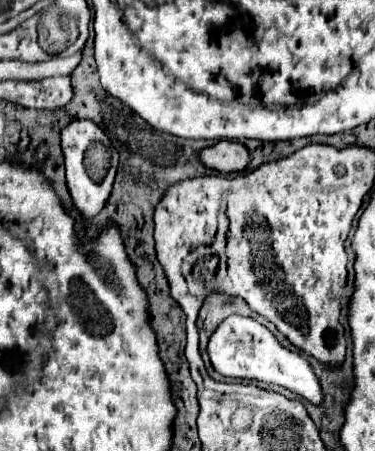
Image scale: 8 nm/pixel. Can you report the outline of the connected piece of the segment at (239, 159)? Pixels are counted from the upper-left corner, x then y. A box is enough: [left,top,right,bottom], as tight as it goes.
[199,140,249,172]

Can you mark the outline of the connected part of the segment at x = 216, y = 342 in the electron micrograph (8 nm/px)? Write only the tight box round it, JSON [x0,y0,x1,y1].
[207,316,323,404]

